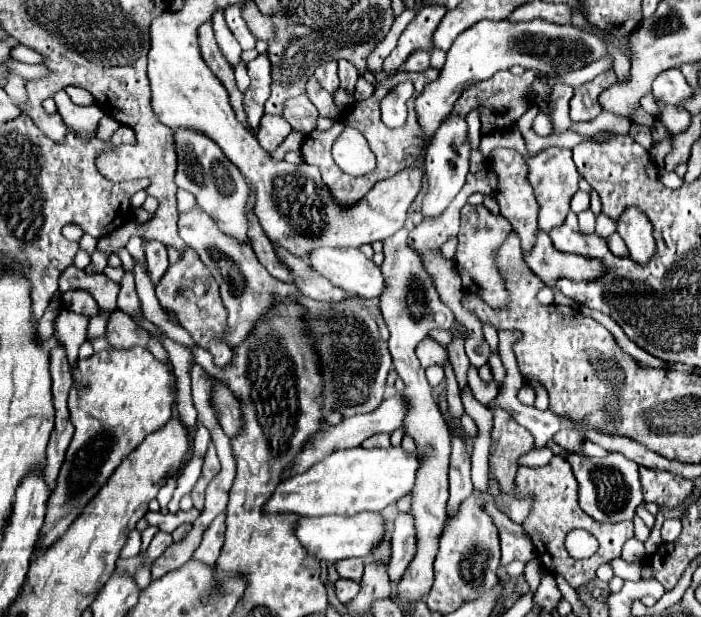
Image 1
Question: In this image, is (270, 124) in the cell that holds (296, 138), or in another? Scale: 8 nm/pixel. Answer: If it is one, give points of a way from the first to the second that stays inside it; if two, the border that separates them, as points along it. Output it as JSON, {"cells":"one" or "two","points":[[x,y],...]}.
{"cells":"two","points":[[269,152],[274,151],[293,130]]}

